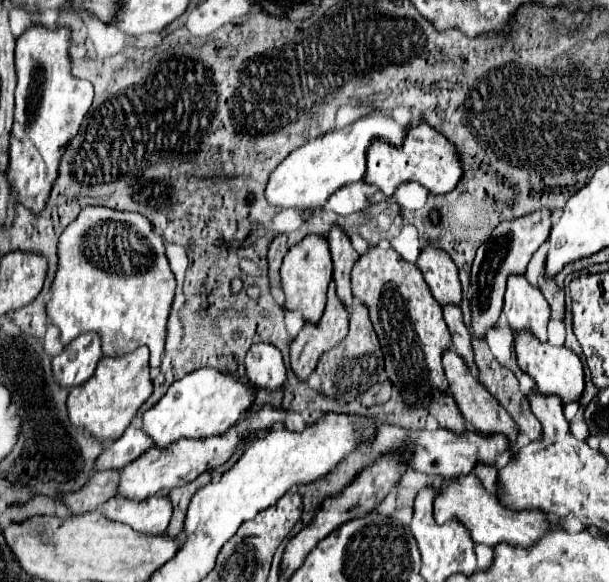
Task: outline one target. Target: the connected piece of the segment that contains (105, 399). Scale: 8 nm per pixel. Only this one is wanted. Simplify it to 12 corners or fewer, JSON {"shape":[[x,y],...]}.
{"shape":[[149,349],[69,391],[73,427],[117,439],[151,397]]}

